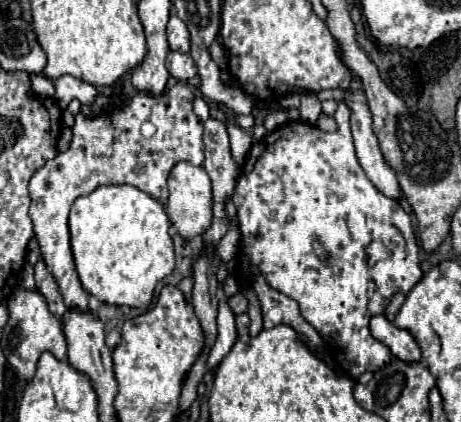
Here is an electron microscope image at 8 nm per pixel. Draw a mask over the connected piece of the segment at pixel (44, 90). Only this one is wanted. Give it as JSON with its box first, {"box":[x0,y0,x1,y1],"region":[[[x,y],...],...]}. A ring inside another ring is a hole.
{"box":[30,74,54,98],"region":[[[30,74],[30,82],[32,82],[32,90],[38,94],[38,96],[46,96],[46,98],[52,98],[54,96],[54,84],[50,80],[46,80],[44,76],[34,76]]]}

